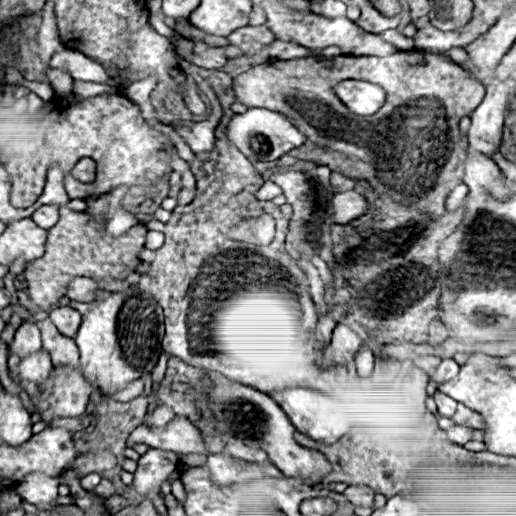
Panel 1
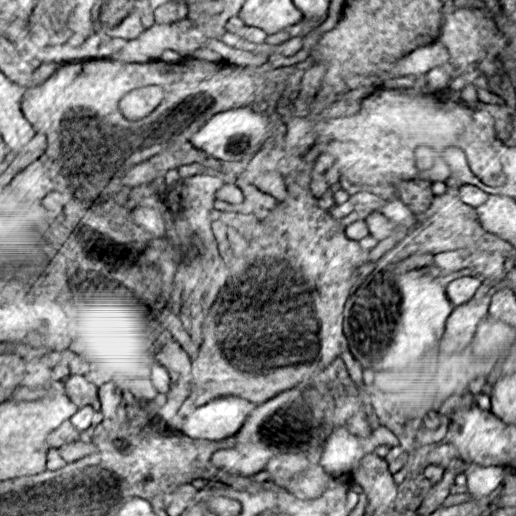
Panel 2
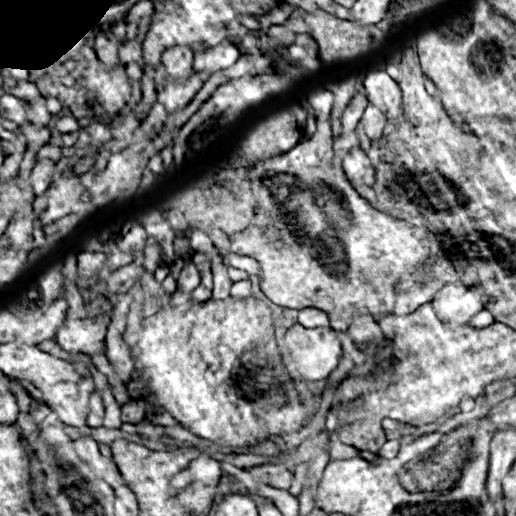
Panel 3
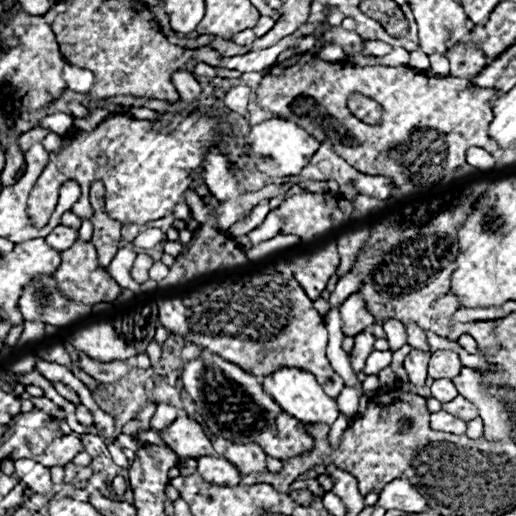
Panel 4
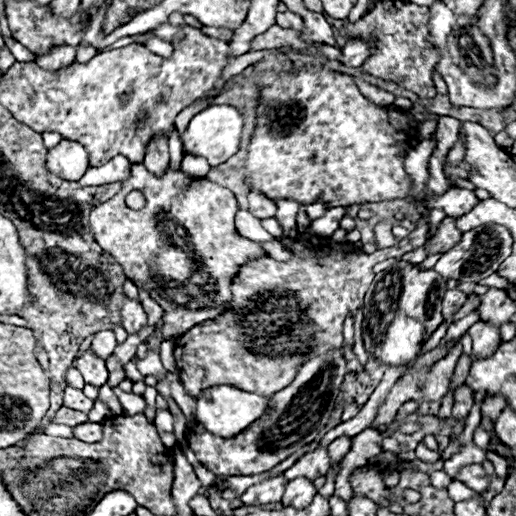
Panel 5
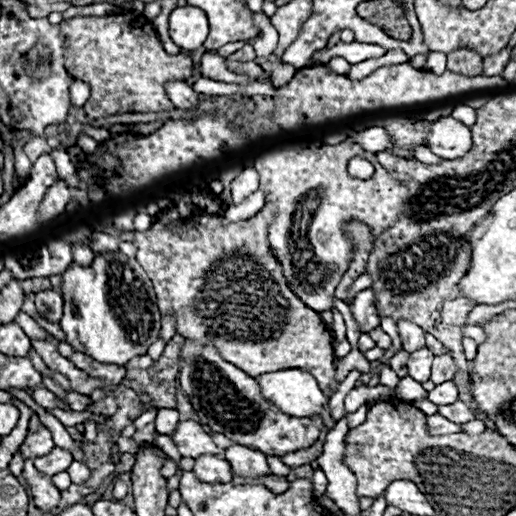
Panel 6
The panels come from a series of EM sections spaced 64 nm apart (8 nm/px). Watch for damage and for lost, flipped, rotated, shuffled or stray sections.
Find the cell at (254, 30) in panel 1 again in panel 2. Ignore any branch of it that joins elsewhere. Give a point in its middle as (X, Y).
(249, 34)

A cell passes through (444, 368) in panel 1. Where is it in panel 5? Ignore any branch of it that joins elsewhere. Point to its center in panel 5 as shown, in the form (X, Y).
(74, 379)

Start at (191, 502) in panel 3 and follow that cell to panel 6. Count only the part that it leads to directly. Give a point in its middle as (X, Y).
(181, 95)

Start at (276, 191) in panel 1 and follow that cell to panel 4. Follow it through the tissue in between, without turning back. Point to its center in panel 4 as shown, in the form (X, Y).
(274, 220)

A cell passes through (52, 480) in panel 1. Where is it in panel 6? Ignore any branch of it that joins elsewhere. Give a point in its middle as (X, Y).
(46, 496)

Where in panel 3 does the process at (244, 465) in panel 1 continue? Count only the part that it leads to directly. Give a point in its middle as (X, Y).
(178, 61)

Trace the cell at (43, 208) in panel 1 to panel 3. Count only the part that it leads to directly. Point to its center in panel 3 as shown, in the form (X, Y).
(86, 336)

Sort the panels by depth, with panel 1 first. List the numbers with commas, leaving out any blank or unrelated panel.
1, 2, 4, 6, 5, 3

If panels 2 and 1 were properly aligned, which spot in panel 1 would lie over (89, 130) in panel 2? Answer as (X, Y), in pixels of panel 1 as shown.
(414, 120)

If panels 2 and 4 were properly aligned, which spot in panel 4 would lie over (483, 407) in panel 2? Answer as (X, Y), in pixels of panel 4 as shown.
(29, 408)

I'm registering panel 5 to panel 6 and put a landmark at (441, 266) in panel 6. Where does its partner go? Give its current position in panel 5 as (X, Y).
(66, 284)

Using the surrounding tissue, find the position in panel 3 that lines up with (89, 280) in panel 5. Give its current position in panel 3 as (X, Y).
(405, 188)

